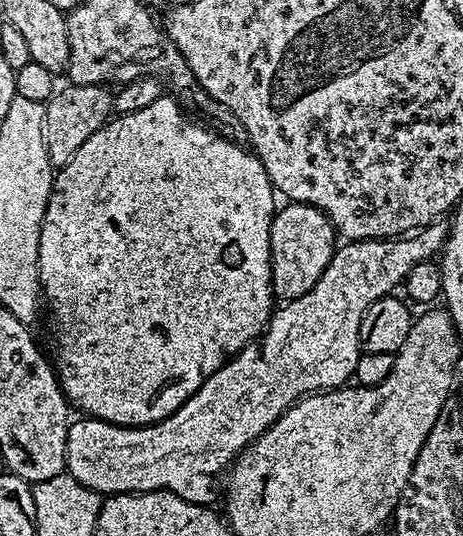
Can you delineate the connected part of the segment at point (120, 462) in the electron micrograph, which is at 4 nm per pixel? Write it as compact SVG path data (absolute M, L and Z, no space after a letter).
M442 222L429 224L427 228L420 228L413 234L391 238L389 240L352 240L342 245L335 251L334 256L328 262L328 266L324 270L324 274L320 274L320 282L316 282L316 286L312 286L312 290L308 290L308 294L304 294L295 300L287 300L281 306L275 307L270 321L266 324L265 330L261 336L257 336L250 344L245 344L236 355L231 356L226 363L222 364L213 372L210 377L203 382L200 390L196 390L196 394L192 394L184 401L184 403L175 410L168 418L164 418L155 424L143 424L137 428L125 428L122 424L110 424L106 420L95 420L93 418L78 418L70 425L68 430L68 438L66 439L66 472L72 478L76 478L76 482L80 482L84 486L88 486L88 490L99 494L117 494L120 492L171 492L180 498L184 498L184 502L196 502L207 506L213 505L214 499L219 499L220 492L214 489L214 476L218 476L227 471L237 460L238 455L245 450L249 444L252 444L257 436L264 434L264 430L268 430L276 422L276 418L280 418L290 409L297 400L304 396L310 395L312 392L321 392L331 388L341 388L353 377L356 370L356 362L360 355L360 318L364 318L364 310L368 310L368 306L372 306L372 302L376 302L381 296L389 296L395 291L394 287L401 285L406 279L408 270L412 270L412 266L416 266L416 262L428 260L437 257L442 251L442 245L446 243L447 225Z

